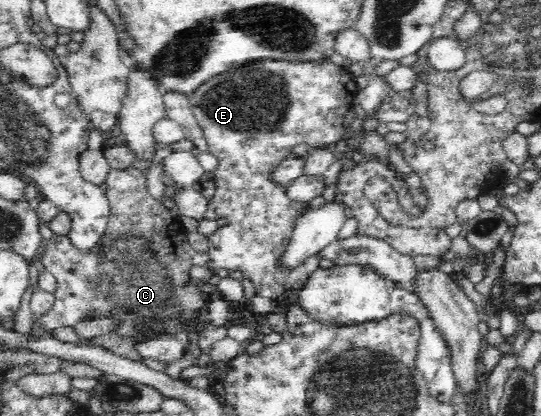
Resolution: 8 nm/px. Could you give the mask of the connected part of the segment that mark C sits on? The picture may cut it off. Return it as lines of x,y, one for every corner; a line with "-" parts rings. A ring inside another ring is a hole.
134,68
128,74
128,94
118,114
117,132
124,134
123,144
131,150
136,160
124,170
111,169
105,180
110,216
97,245
89,249
78,249
72,245
68,235
55,235
40,253
45,270
51,272
58,281
58,290
54,292
54,309
47,316
37,318
42,330
53,332
57,328
74,327
89,319
102,319
112,324
113,318
117,318
118,324
111,326
111,332
122,340
128,340
135,348
163,335
174,337
181,336
182,331
190,333
198,330
203,309
207,308
213,296
203,293
202,284
190,278
190,268
193,266
191,261
196,252
186,237
189,232
170,214
162,201
152,197
146,189
147,167
152,164
150,160
158,148
152,134
153,126
166,114
163,96
157,82
147,72

